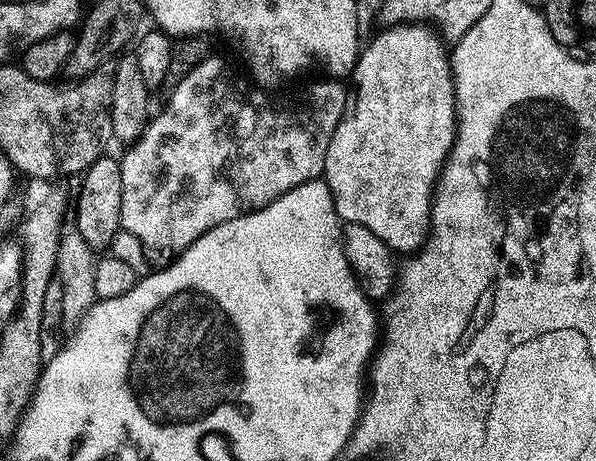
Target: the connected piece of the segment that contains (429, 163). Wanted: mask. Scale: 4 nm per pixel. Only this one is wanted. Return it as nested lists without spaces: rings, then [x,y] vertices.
[[[395,24],[381,31],[385,32],[360,49],[351,77],[351,111],[342,114],[339,126],[335,126],[335,134],[327,146],[323,179],[331,190],[337,215],[345,224],[367,226],[399,254],[416,251],[427,239],[433,190],[457,137],[457,103],[451,56],[432,27]]]

